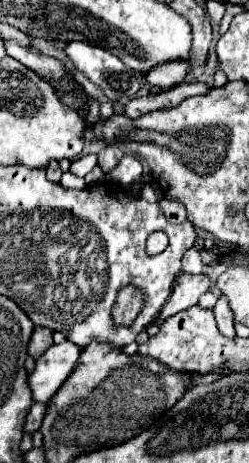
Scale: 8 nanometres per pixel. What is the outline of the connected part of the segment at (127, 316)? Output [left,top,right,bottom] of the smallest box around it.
[113,289,141,325]

